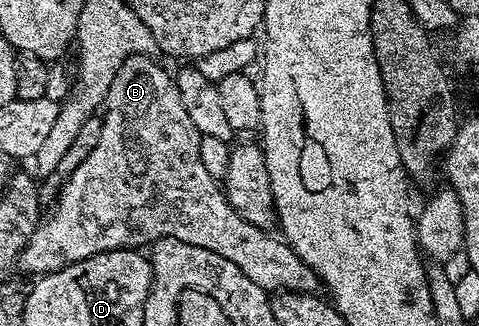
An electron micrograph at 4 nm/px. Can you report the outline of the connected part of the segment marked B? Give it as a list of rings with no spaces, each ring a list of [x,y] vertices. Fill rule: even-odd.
[[[131,54],[116,68],[107,100],[101,107],[101,136],[89,156],[77,164],[70,178],[63,183],[63,189],[53,202],[55,211],[36,226],[31,242],[23,249],[21,270],[34,276],[52,274],[68,262],[80,262],[106,250],[130,247],[134,238],[174,237],[194,246],[209,248],[209,252],[217,252],[225,256],[225,260],[233,260],[233,264],[237,264],[253,284],[265,291],[318,291],[321,286],[318,276],[297,256],[297,252],[293,252],[291,245],[240,216],[231,206],[224,187],[209,176],[205,164],[201,164],[201,135],[193,120],[189,120],[185,104],[181,104],[181,92],[177,92],[174,77],[153,59],[146,54]]]

